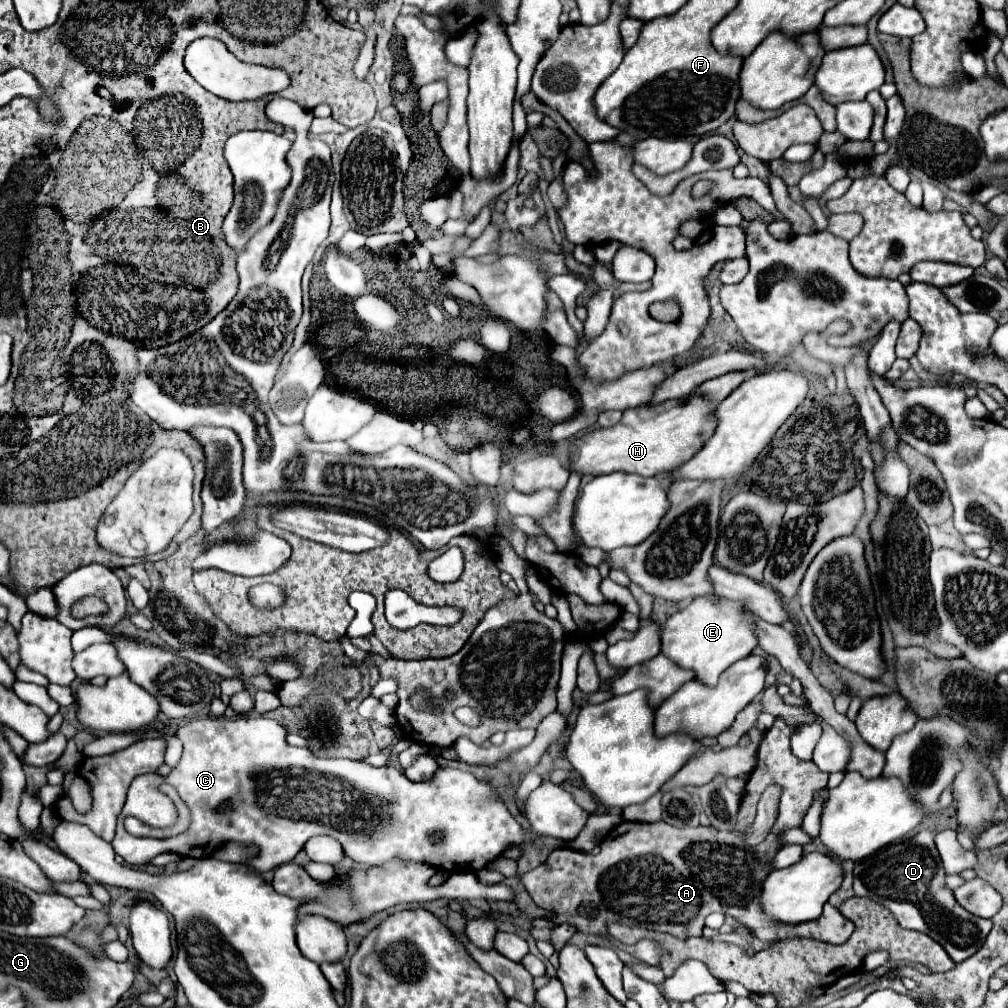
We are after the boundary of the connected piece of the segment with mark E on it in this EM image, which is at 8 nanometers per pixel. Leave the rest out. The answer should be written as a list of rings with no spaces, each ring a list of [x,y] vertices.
[[[722,596],[694,598],[684,610],[670,616],[662,626],[662,654],[670,656],[670,660],[674,660],[678,666],[694,670],[696,680],[714,686],[726,668],[750,656],[758,646],[754,626],[754,614],[742,602]]]

